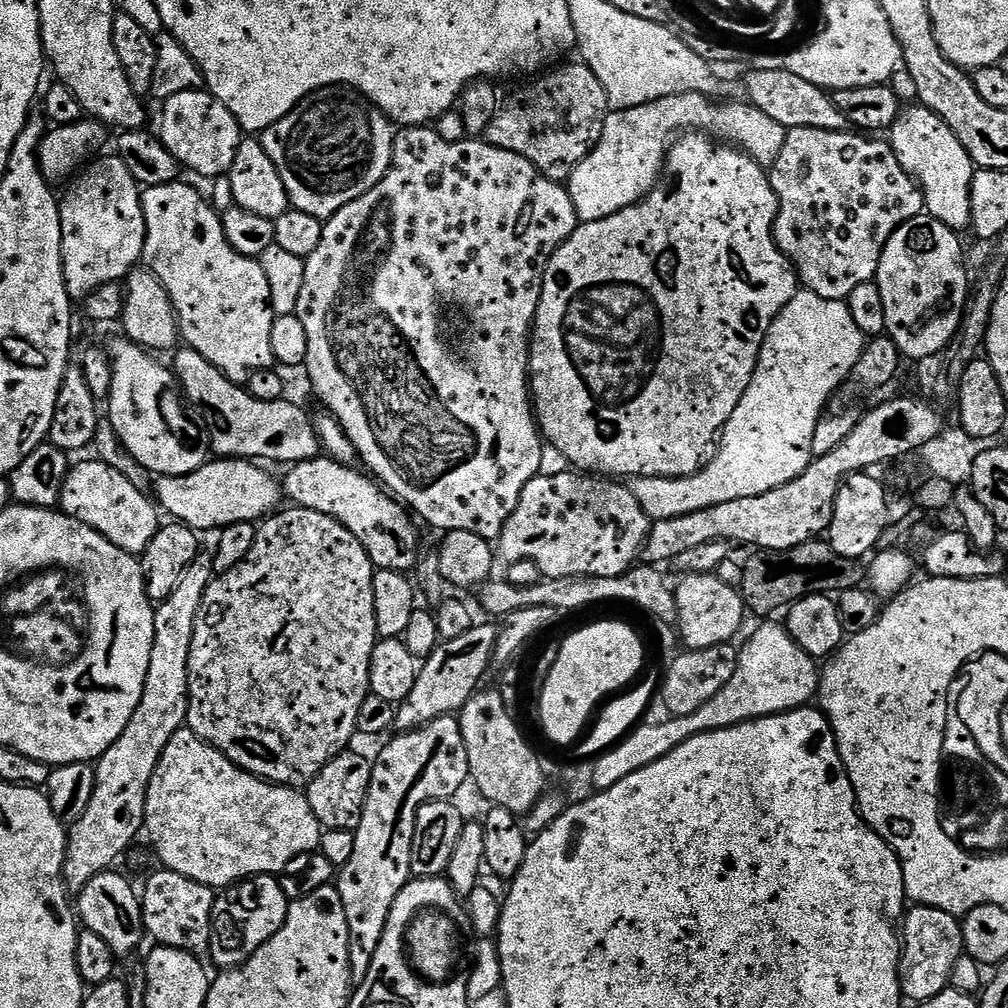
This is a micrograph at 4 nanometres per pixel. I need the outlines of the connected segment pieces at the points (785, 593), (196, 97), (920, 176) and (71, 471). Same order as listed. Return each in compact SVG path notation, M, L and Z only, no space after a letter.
M817 538L790 550L769 552L756 550L749 560L743 561L744 573L738 589L744 598L744 607L756 618L768 618L771 612L783 613L785 609L809 594L836 594L859 588L865 583L866 568L860 560L842 558L834 554L827 539Z
M207 90L188 91L174 94L163 101L164 117L160 120L158 135L160 141L174 154L174 158L185 169L200 176L227 177L230 166L234 166L234 154L242 139L240 123Z
M923 106L905 107L890 129L890 143L898 162L907 170L924 194L927 215L950 226L957 234L972 227L972 178L974 165L966 146L954 138L954 130Z
M95 458L84 460L81 464L73 463L69 467L59 507L67 516L76 516L78 522L86 522L86 526L98 530L98 534L114 542L118 550L133 554L143 554L162 526L161 513L150 499L149 493L138 490L130 478L122 478L118 470Z

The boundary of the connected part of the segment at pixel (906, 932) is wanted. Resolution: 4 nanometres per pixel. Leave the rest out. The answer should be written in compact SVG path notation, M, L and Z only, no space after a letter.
M909 907L902 920L902 947L900 949L900 990L903 999L919 1002L934 998L934 994L942 994L942 990L950 985L950 974L954 970L954 962L958 962L958 958L962 955L965 955L964 929L957 917L946 914L946 910Z

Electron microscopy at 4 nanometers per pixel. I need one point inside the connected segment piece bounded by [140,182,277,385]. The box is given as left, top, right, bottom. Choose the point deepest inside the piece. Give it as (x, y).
(222, 300)

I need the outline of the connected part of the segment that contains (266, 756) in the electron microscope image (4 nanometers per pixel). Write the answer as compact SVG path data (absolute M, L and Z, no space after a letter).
M288 506L285 512L269 515L257 527L254 546L250 554L229 572L219 573L208 585L194 622L194 638L190 642L188 663L188 719L187 727L198 738L212 744L225 758L234 762L251 776L258 776L269 784L282 784L285 788L303 789L329 764L335 756L349 747L352 736L357 735L358 709L370 694L370 658L378 642L374 622L374 578L372 560L366 554L362 542L346 530L334 518L318 514L318 510L306 510Z

